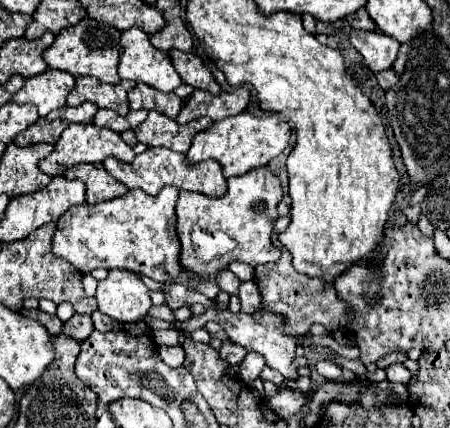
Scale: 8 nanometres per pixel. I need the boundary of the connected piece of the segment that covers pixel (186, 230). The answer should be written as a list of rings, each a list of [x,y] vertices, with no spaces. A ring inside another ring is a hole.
[[[255,168],[251,170],[249,174],[243,174],[243,176],[237,176],[237,178],[229,178],[227,180],[227,194],[223,194],[221,198],[209,198],[209,196],[203,196],[203,194],[197,194],[197,192],[179,192],[179,200],[177,200],[177,206],[175,206],[175,214],[177,214],[177,236],[179,236],[179,242],[181,242],[181,254],[179,254],[179,264],[183,268],[181,276],[177,276],[177,280],[171,280],[171,282],[177,282],[177,284],[183,284],[195,292],[201,292],[205,294],[208,299],[215,299],[217,296],[217,274],[227,270],[231,262],[239,260],[239,262],[245,262],[245,264],[251,264],[251,266],[259,266],[259,264],[269,264],[269,262],[275,262],[279,260],[281,252],[271,244],[271,232],[273,232],[273,224],[275,220],[279,218],[277,214],[277,204],[281,202],[283,198],[283,190],[281,190],[281,184],[279,184],[279,178],[269,170],[269,168]],[[198,278],[202,278],[203,281],[200,283]]]

